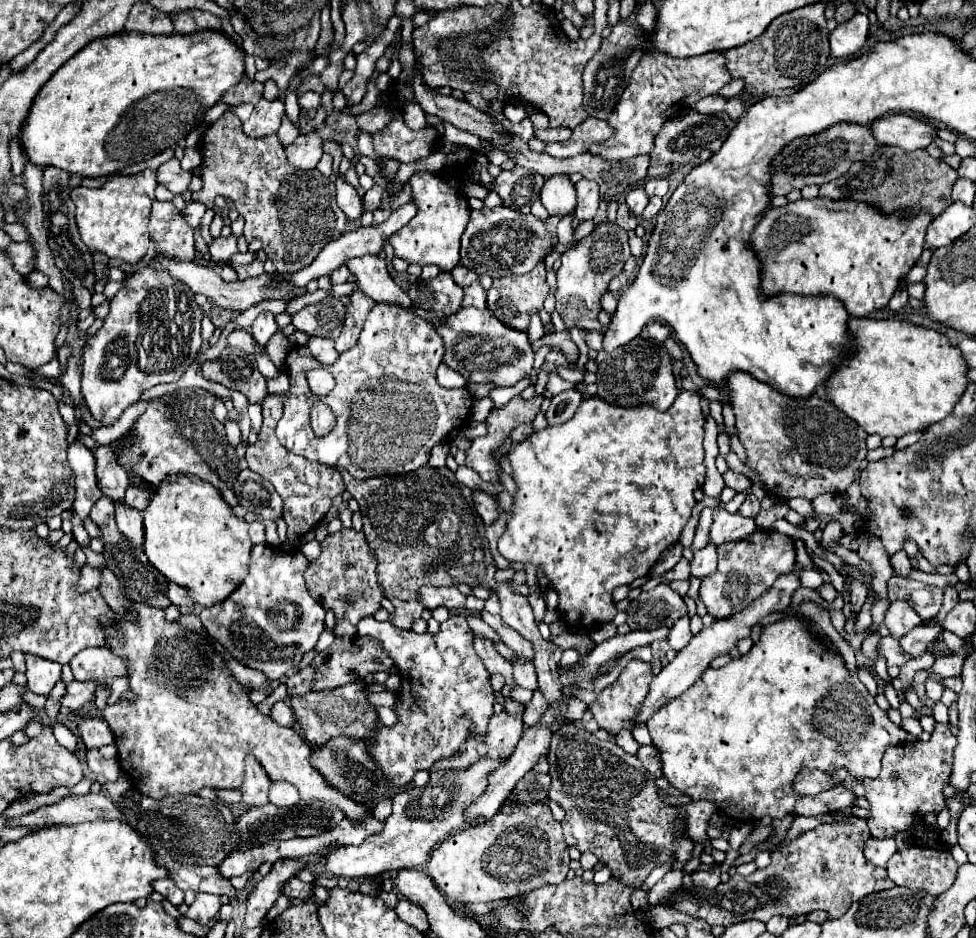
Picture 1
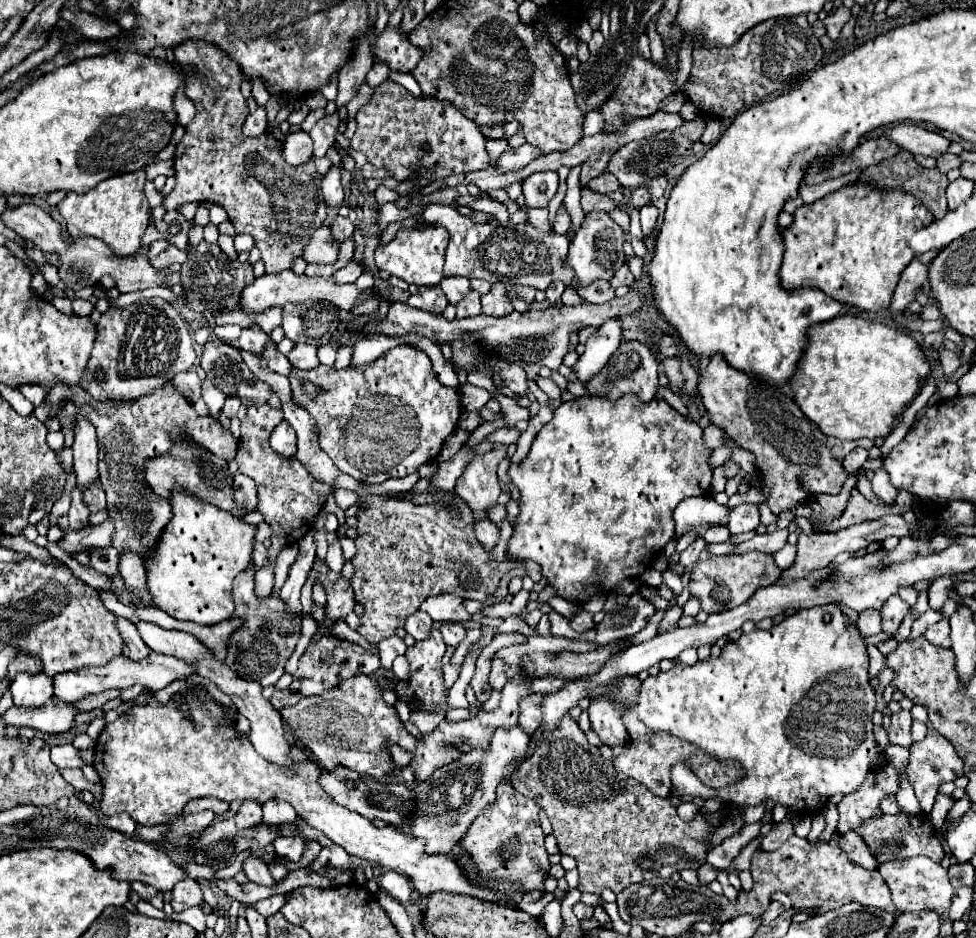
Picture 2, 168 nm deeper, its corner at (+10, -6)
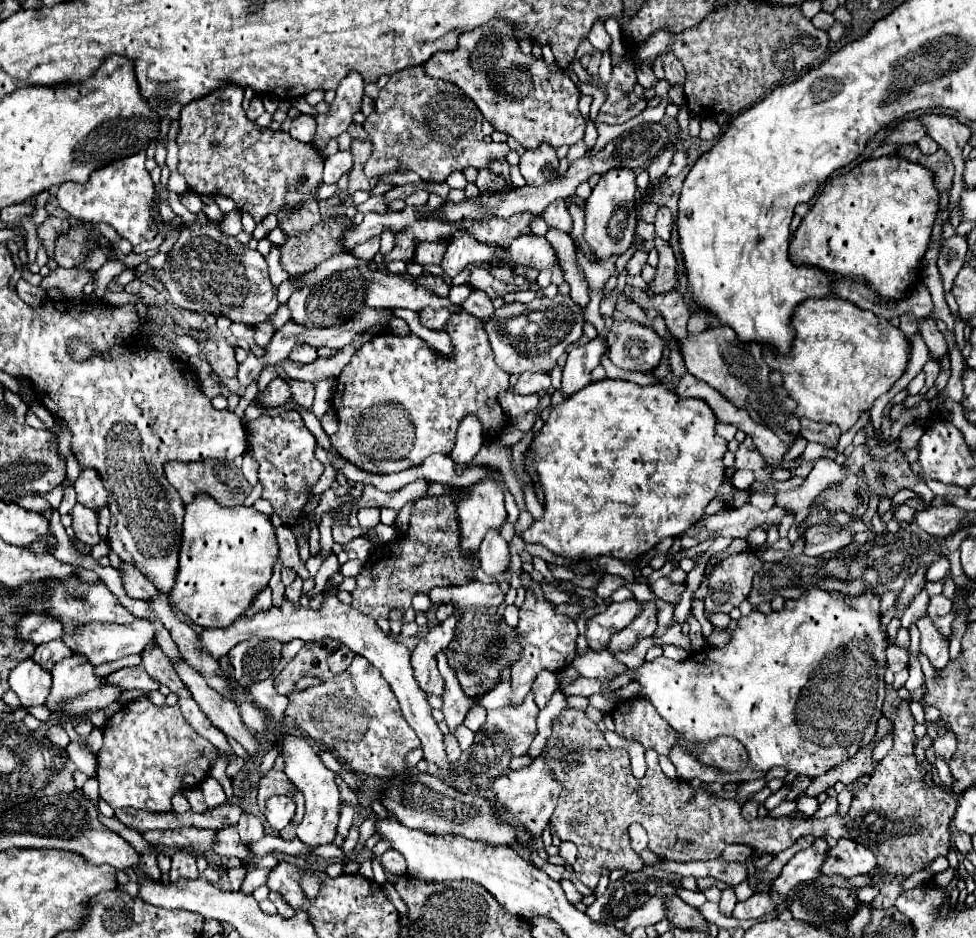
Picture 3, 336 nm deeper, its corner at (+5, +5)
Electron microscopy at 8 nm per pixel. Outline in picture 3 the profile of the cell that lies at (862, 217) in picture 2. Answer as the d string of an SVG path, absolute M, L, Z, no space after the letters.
M878 157L856 165L852 171L832 177L822 187L814 207L802 219L790 243L790 259L796 265L812 265L842 277L864 277L870 287L886 301L904 299L914 289L914 273L924 257L930 231L938 213L938 191L930 169L902 157Z

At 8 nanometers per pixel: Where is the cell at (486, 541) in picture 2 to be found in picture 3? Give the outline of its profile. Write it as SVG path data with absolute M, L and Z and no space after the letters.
M496 531L486 533L478 551L478 561L488 577L500 579L504 575L504 569L510 565L510 551L508 543L502 539L500 533Z

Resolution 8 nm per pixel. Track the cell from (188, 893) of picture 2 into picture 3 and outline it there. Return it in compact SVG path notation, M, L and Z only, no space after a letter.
M176 851L172 853L172 867L170 867L170 881L176 881L178 877L196 879L200 873L196 869L196 859L188 851Z

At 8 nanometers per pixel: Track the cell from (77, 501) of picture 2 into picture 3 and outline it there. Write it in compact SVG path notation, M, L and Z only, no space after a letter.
M76 503L76 507L72 509L70 515L72 515L72 529L74 529L76 539L84 545L98 545L100 535L98 535L96 513L92 509Z

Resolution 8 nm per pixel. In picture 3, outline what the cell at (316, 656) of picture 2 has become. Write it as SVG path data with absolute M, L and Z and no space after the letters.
M328 637L322 641L310 641L298 651L298 655L292 661L288 661L284 665L284 669L274 679L274 687L282 695L288 695L294 691L304 691L308 687L320 685L322 681L328 681L330 677L334 677L338 673L344 673L350 667L352 659L354 659L354 653L350 649L346 649L346 645L342 645L340 641L328 639Z

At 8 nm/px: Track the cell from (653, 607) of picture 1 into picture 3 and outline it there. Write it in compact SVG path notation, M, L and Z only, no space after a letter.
M628 599L622 603L610 603L610 607L600 613L594 615L586 621L586 641L590 649L608 649L610 637L614 635L614 631L624 629L626 625L630 625L630 621L642 611L642 607L636 603L636 599Z

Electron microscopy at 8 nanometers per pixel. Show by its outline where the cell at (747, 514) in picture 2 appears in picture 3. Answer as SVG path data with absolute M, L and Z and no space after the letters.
M758 491L758 493L754 493L750 497L750 503L756 505L756 507L760 507L760 509L770 509L770 507L774 507L776 499L772 495L766 495L764 491Z

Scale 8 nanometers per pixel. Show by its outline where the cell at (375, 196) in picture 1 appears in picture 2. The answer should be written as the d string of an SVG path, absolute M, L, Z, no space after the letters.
M337 216L335 224L331 226L331 232L333 232L335 240L339 240L339 242L353 238L353 230L355 230L355 224L347 216Z

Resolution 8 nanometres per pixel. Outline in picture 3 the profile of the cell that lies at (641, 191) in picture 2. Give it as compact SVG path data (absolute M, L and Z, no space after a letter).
M668 145L654 161L652 161L652 165L648 167L648 173L650 173L650 181L656 181L656 179L660 179L660 177L664 177L664 173L666 173L666 169L668 169L668 165L670 165L670 161L672 161L672 155L674 155L674 145Z

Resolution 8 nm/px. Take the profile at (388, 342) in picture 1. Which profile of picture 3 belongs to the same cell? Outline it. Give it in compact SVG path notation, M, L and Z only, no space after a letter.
M462 311L446 323L444 331L450 335L454 347L448 357L436 357L426 341L416 335L400 337L394 333L378 333L352 355L350 363L340 373L338 391L332 399L338 417L338 431L330 437L330 441L346 461L354 463L362 471L388 475L422 465L422 461L432 453L450 455L456 443L458 425L466 415L476 415L480 419L484 441L498 439L502 435L506 415L498 403L498 397L508 391L510 385L508 373L494 361L484 325L474 315Z

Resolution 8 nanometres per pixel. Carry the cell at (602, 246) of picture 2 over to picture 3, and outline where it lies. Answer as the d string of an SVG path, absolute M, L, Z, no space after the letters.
M614 169L604 173L598 185L592 189L590 199L586 201L586 233L584 239L588 241L590 249L596 253L596 259L608 259L612 255L622 255L630 249L634 241L636 229L636 201L638 201L638 187L636 187L636 173L632 169Z

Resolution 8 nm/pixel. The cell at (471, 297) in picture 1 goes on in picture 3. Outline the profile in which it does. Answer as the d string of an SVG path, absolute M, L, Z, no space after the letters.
M474 289L470 293L470 297L462 303L462 309L476 315L480 321L488 321L490 317L494 317L494 305L492 305L490 297L486 293L482 293L480 289Z

